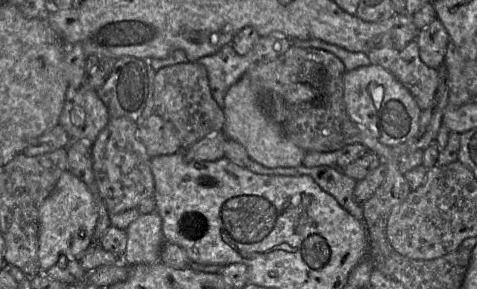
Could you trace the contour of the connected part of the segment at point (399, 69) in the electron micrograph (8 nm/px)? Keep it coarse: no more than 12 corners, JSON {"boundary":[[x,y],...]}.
{"boundary":[[416,40],[389,71],[421,111],[430,105],[439,71],[423,63]]}

